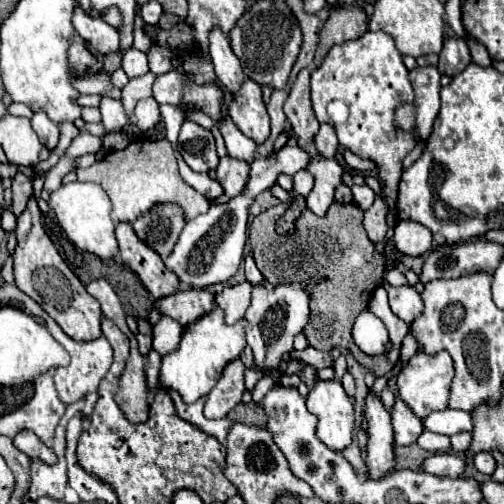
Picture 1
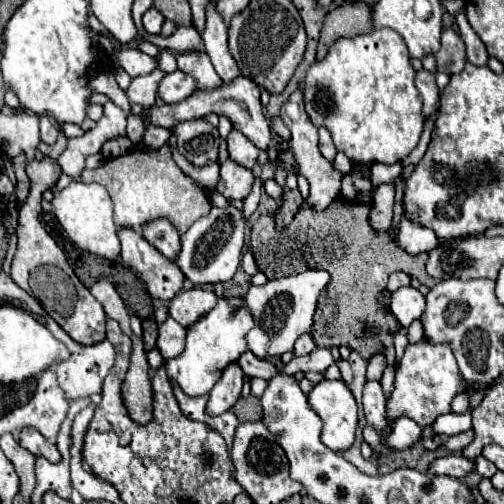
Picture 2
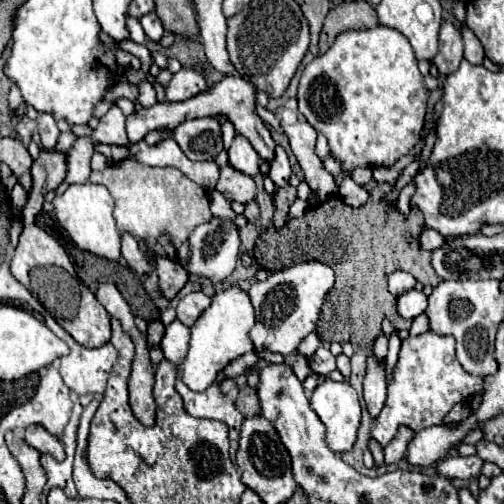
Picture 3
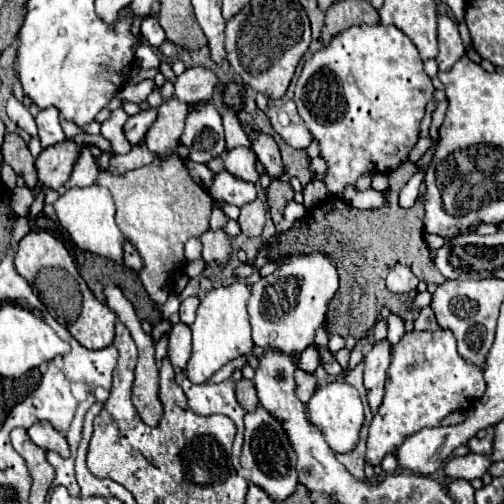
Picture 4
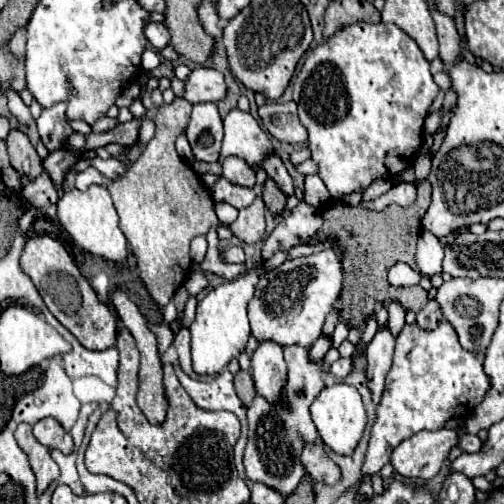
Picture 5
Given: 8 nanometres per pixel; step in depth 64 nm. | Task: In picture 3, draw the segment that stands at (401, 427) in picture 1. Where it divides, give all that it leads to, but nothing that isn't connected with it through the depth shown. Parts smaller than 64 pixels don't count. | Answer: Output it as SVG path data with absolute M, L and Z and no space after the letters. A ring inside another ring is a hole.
M400 428L400 432L396 432L396 436L384 448L384 462L392 464L392 462L398 462L400 458L404 458L404 452L408 448L408 440L412 440L414 434L416 432L412 432L412 428Z

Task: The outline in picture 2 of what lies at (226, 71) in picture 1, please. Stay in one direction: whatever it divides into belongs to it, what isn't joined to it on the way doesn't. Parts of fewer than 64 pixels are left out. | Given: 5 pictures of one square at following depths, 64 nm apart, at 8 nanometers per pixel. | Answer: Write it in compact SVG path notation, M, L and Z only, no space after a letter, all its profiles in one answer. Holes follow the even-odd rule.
M208 6L206 12L206 30L202 34L202 40L206 54L210 56L212 66L216 68L216 74L222 78L222 82L228 84L228 80L236 80L236 76L240 76L240 70L228 52L228 28L212 6Z

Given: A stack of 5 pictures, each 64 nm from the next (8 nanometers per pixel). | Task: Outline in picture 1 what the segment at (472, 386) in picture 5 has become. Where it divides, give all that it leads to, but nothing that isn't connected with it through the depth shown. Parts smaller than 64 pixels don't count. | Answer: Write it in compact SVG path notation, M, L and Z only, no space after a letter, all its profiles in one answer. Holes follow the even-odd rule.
M440 352L436 356L414 354L414 358L408 362L408 366L402 368L398 374L396 392L414 410L414 414L418 418L426 418L430 412L446 408L452 376L454 376L454 368L452 368L452 360L450 360L448 352Z

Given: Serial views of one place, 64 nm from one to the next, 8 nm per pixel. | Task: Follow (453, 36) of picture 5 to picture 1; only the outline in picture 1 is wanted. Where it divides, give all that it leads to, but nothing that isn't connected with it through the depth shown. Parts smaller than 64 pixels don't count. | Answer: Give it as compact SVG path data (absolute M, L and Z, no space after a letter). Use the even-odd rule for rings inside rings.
M446 38L444 48L440 52L438 70L450 78L458 76L472 62L470 50L462 38Z

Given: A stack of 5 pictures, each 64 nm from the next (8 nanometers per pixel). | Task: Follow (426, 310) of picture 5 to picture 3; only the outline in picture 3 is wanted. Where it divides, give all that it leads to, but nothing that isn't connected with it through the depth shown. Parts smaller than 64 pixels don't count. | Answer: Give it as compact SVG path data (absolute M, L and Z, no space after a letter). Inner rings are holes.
M420 314L418 318L414 318L414 322L412 322L412 328L410 328L410 336L420 336L420 334L424 334L424 332L428 332L430 328L428 328L428 318L426 318L426 314Z

